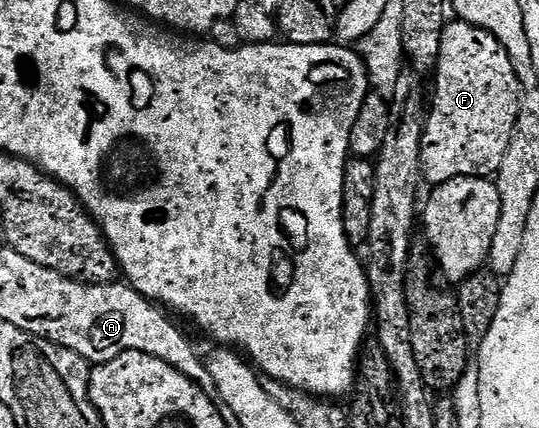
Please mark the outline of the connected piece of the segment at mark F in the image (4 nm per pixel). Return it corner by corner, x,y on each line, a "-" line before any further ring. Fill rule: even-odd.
453,21
448,24
443,33
443,41
441,42
441,56
437,59
435,68
435,76
437,75
437,88
433,91
433,107
428,108
427,118
425,119
425,130
421,132
421,173
424,182
429,185
438,183
446,183
455,177
493,177
496,176
497,170
503,165
503,157
507,153
507,149
511,145
511,137
515,129
515,121
517,115
521,111
521,86
517,80
515,69
511,65
511,57
507,57
507,53
503,49
503,45
499,45
499,41
493,35
486,31
481,35
477,35
477,27
472,27
470,23
464,21

